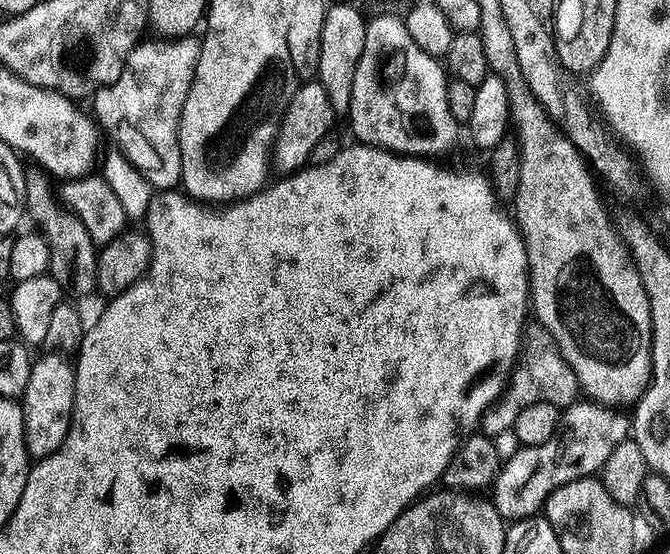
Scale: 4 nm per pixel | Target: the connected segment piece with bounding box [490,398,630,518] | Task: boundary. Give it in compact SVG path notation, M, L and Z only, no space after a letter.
M587 398L579 402L569 404L563 409L560 417L560 429L552 435L550 442L542 442L542 446L521 446L509 460L503 461L500 473L496 476L496 482L490 492L490 499L505 518L523 518L537 515L543 509L546 498L558 490L558 486L566 486L566 482L596 476L603 468L606 458L610 458L610 450L618 446L618 442L629 439L630 420L623 416L621 409L616 406L597 404Z

